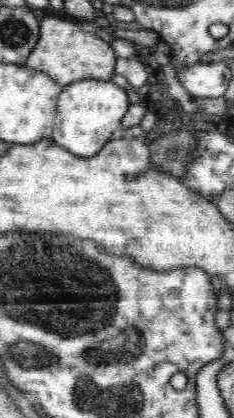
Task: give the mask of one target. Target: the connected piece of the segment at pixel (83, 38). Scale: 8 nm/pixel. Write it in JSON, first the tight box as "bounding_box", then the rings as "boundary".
{"bounding_box":[23,16,117,88],"boundary":[[[48,16],[40,20],[39,40],[23,66],[47,74],[65,88],[85,79],[111,81],[116,71],[117,57],[111,44],[83,31],[75,22]]]}

